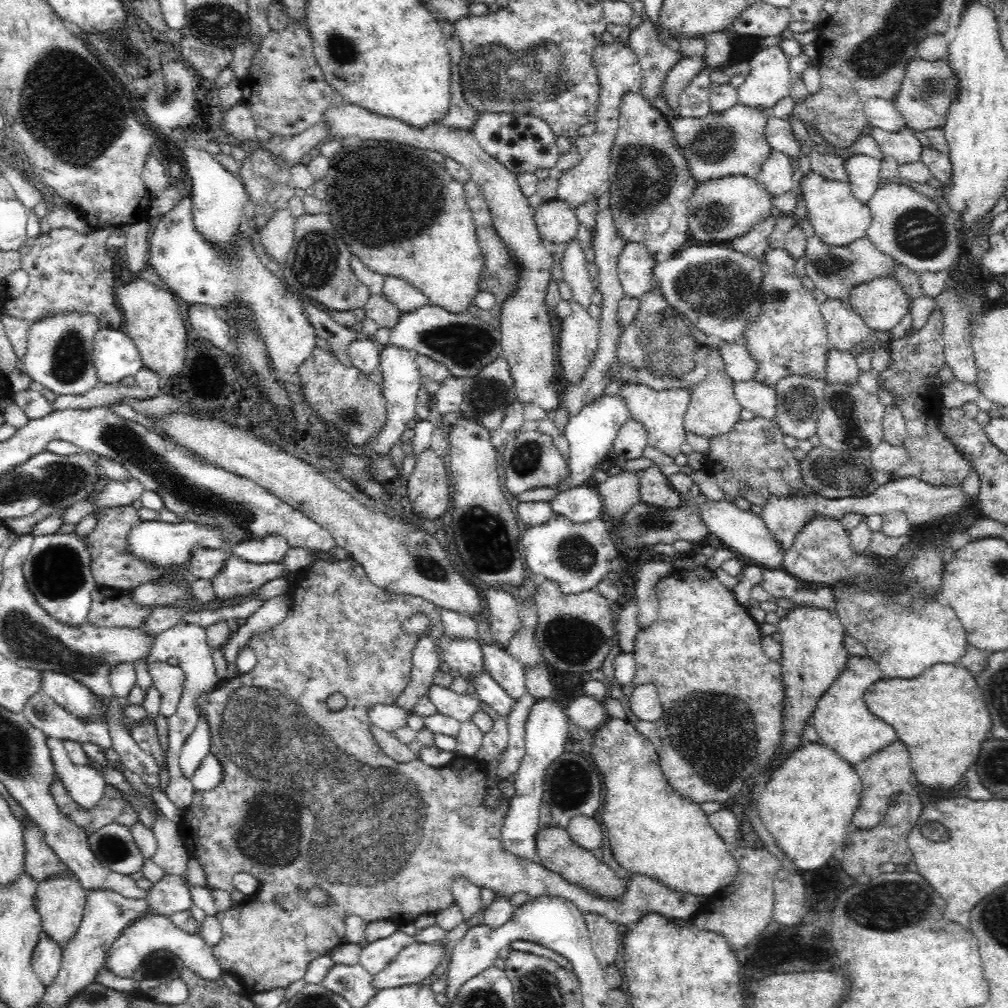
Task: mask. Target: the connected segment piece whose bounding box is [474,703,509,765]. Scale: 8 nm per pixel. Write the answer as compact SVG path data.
M482 703L481 709L491 716L493 725L488 732L483 733L482 746L474 757L477 762L488 765L504 752L509 741L509 728L504 717L500 716L491 706Z

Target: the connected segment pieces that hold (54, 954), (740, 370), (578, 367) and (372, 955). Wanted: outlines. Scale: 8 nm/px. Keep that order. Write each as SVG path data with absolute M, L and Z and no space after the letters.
M47 932L39 934L36 948L33 949L31 966L42 984L47 987L54 982L61 968L63 948L48 936Z
M721 340L713 341L713 345L720 351L726 373L732 378L733 383L753 380L757 365L752 361L752 357L749 356L749 352L741 342L729 344Z
M573 298L570 303L571 315L562 321L560 334L560 363L564 378L574 387L580 384L588 366L599 347L599 326Z
M398 929L396 932L392 932L388 938L376 940L363 948L359 964L371 975L376 975L388 967L406 946L416 942L414 936L408 936Z

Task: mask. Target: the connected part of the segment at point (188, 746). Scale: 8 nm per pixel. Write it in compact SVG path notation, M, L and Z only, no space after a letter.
M198 714L198 724L196 724L194 732L186 738L184 746L180 748L179 767L184 777L191 778L210 749L211 740L207 719Z

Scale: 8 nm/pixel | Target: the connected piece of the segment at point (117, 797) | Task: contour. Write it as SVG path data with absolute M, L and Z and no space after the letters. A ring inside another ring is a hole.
M57 775L51 791L55 795L55 803L59 805L59 810L74 821L79 828L82 828L87 836L111 823L132 828L136 822L140 822L137 813L124 799L114 783L107 783L104 786L104 794L102 794L100 802L90 811L80 808L76 801L68 796L66 787L57 778Z

